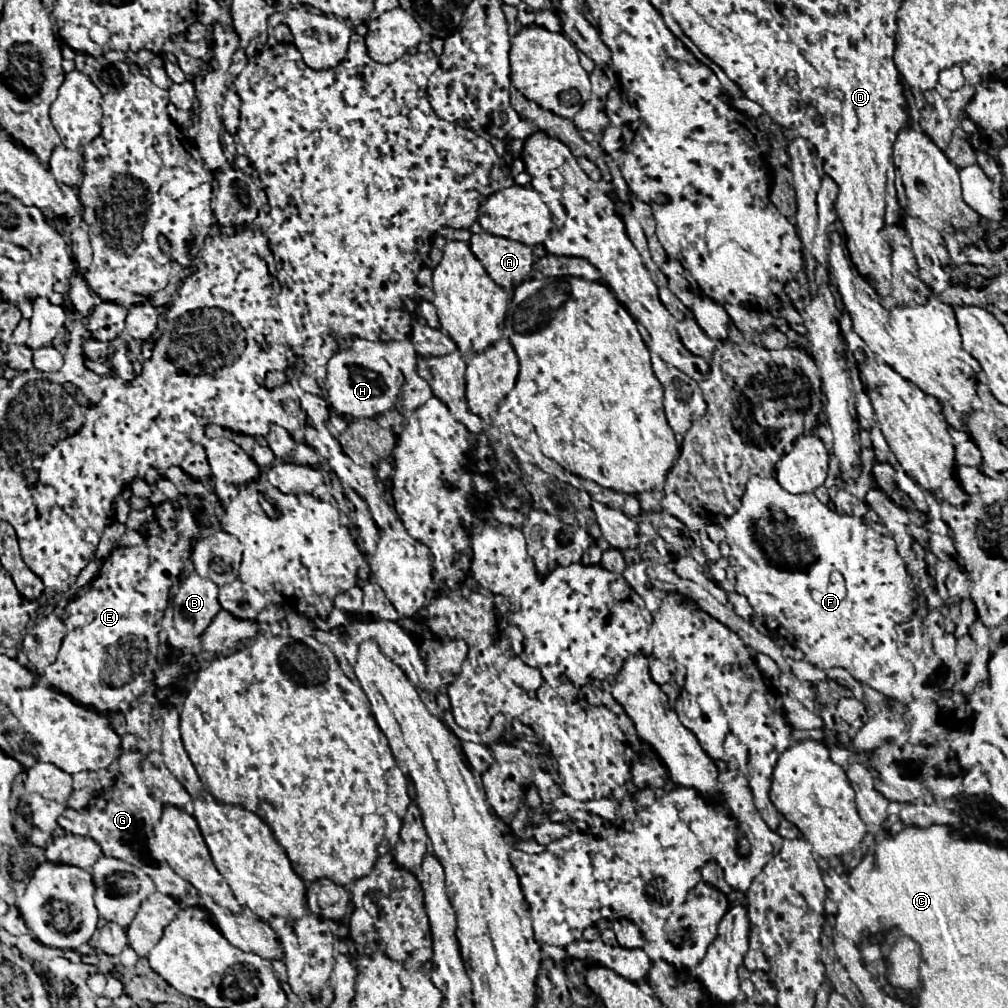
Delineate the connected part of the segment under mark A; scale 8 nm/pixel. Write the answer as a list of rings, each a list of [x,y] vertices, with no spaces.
[[[488,232],[472,234],[470,248],[480,258],[492,280],[506,290],[514,290],[538,268],[534,250],[528,244],[510,238],[492,236]]]

